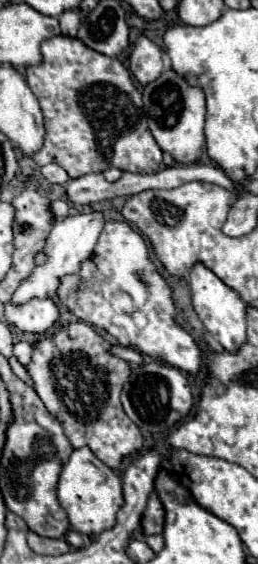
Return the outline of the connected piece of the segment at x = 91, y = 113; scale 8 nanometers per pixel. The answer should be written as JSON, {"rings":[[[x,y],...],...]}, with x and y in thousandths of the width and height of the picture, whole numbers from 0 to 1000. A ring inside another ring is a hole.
{"rings":[[[260,62],[174,69],[159,76],[159,101],[167,105],[151,115],[120,115],[97,122],[105,151],[159,183],[182,229],[174,257],[128,278],[136,289],[151,293],[221,289],[260,303],[275,317],[322,314],[337,307],[399,307],[407,300],[430,296],[500,307],[601,307],[616,300],[632,271],[616,257],[601,257],[601,246],[585,243],[585,232],[570,225],[547,165],[531,161],[492,119],[461,105],[360,90],[298,66]]]}

